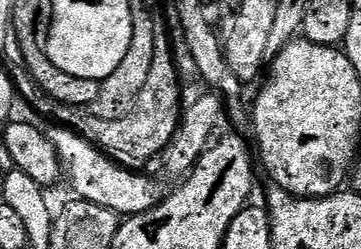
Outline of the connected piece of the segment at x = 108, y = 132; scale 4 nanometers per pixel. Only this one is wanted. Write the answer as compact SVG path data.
M157 56L157 60L151 58L151 74L147 74L147 86L143 86L133 111L128 112L123 118L96 120L80 108L61 104L57 107L57 112L53 114L52 123L62 128L73 129L96 148L109 146L109 148L125 152L124 167L130 170L131 158L127 154L133 154L139 158L145 156L152 161L165 151L173 135L176 134L177 126L182 118L181 80L177 77L177 63L175 56Z

